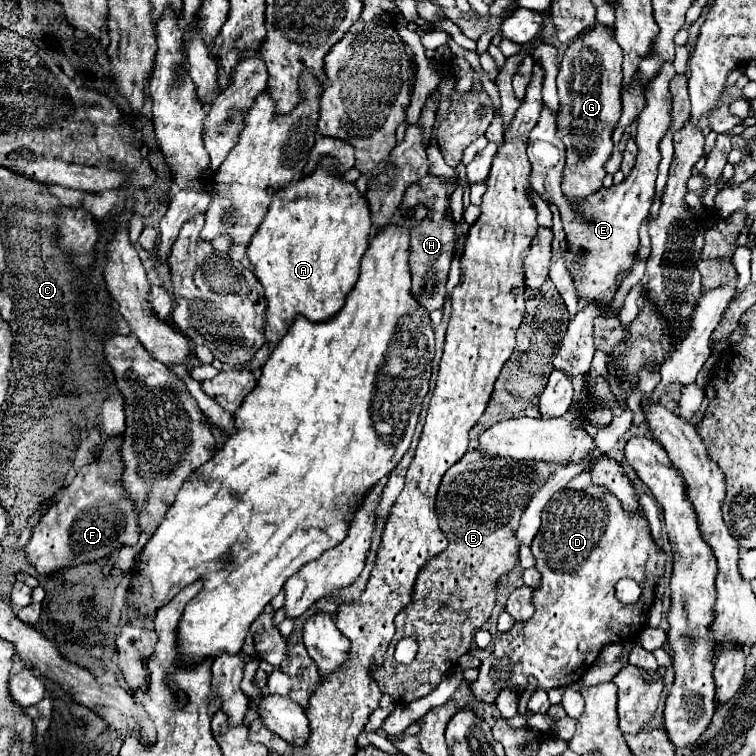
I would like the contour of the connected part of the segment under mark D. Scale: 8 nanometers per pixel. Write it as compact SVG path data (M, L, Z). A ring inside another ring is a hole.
M580 473L570 479L568 485L548 501L548 507L544 507L542 511L540 531L532 541L532 553L536 559L536 569L542 573L542 585L534 591L532 597L536 613L530 621L514 623L510 631L496 633L490 657L482 661L478 679L470 683L472 693L484 703L494 703L498 693L508 687L516 689L522 695L528 687L530 677L536 679L534 691L550 691L556 687L572 685L588 667L594 665L606 645L624 645L634 641L646 625L648 609L654 601L656 579L664 575L664 565L668 559L666 553L662 553L652 541L644 515L626 513L616 497L606 493L602 487L592 485L588 473ZM624 577L634 579L642 589L642 597L636 605L620 605L616 599L614 585Z

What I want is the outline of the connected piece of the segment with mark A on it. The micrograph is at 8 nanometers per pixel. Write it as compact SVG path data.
M322 159L322 163L312 175L294 179L272 197L272 205L266 213L266 219L252 237L252 243L248 247L250 267L256 279L262 283L268 301L268 327L264 331L264 345L268 347L276 345L284 337L284 333L288 333L296 315L304 315L310 321L332 319L344 307L346 295L358 281L360 259L370 243L370 209L366 199L362 199L362 195L352 183L344 183L340 175L332 175L326 169L330 163L332 159Z

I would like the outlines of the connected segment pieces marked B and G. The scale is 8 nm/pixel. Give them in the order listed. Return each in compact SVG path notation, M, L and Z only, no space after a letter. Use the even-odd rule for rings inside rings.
M468 449L466 455L446 471L436 497L436 515L440 521L440 529L448 537L448 547L438 557L430 559L426 567L418 573L412 601L396 617L396 635L384 655L384 663L372 673L382 693L394 697L396 703L410 703L422 699L430 691L434 691L436 685L442 681L442 675L454 669L458 665L458 659L468 653L474 633L488 621L494 609L498 577L510 573L518 565L520 541L516 539L514 531L520 523L520 515L528 499L532 499L534 491L544 485L544 481L556 471L556 467L560 465L548 465L542 461L524 463L508 457L484 457L480 449ZM404 637L414 637L418 641L418 655L408 665L396 663L394 659L394 647Z
M596 23L590 31L574 39L560 63L558 71L558 131L566 145L566 165L562 191L568 199L580 199L596 193L606 175L604 163L612 155L612 133L622 109L622 49L614 39L614 31Z

